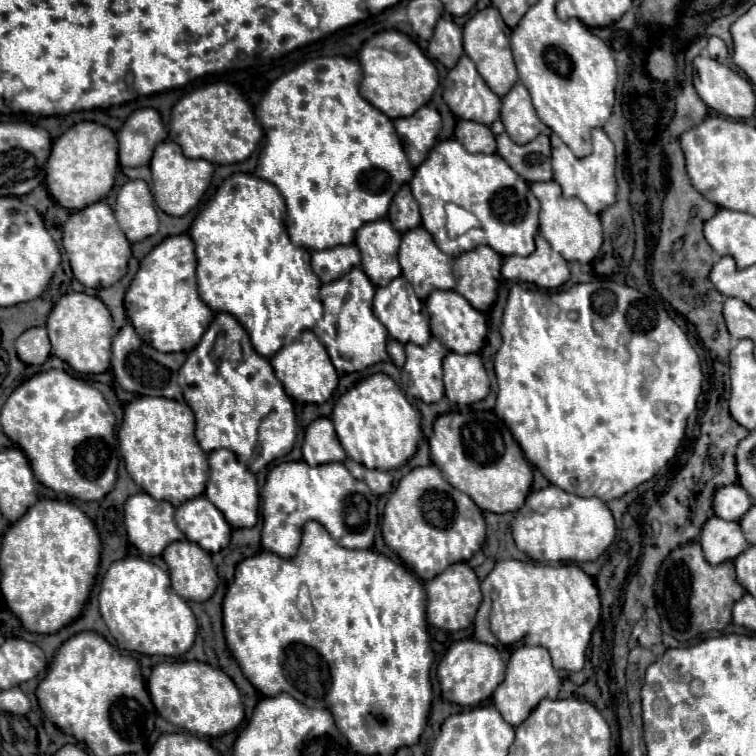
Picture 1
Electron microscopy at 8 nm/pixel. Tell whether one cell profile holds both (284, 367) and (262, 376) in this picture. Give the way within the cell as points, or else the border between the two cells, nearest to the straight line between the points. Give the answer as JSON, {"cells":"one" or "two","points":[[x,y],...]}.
{"cells":"two","points":[[270,359],[270,364],[276,373],[277,379],[283,384],[288,396],[293,398],[293,401],[297,404]]}

